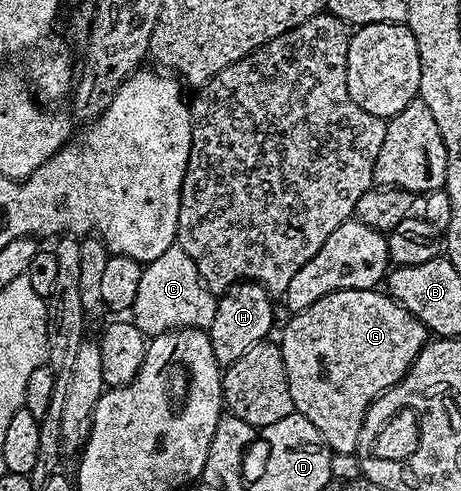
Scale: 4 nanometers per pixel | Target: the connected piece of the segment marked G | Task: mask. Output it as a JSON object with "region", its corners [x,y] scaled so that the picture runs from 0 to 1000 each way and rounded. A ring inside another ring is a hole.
{"region":[[[746,587],[720,595],[666,623],[666,631],[633,637],[625,648],[605,703],[638,837],[701,884],[705,904],[733,931],[757,929],[783,896],[783,870],[794,870],[792,845],[800,829],[829,813],[826,798],[842,800],[868,782],[905,723],[920,713],[924,664],[863,611],[818,587]]]}

